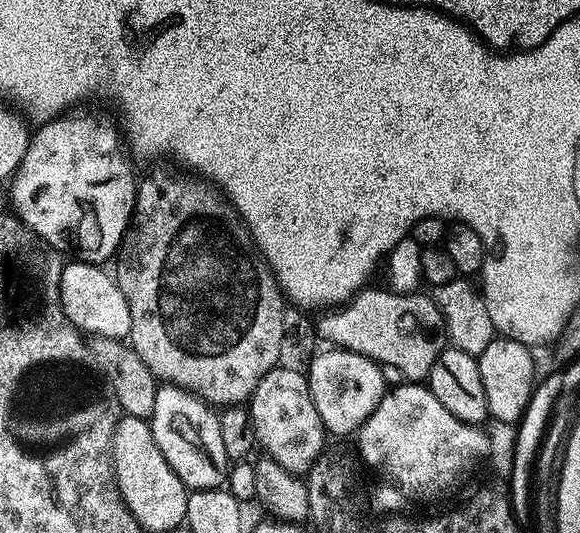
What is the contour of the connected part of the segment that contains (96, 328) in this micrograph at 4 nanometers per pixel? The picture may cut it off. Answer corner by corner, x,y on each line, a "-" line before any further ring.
96,262
68,264
60,268
60,303
73,324
85,334
101,337
128,338
132,334
130,306
115,279
103,272

